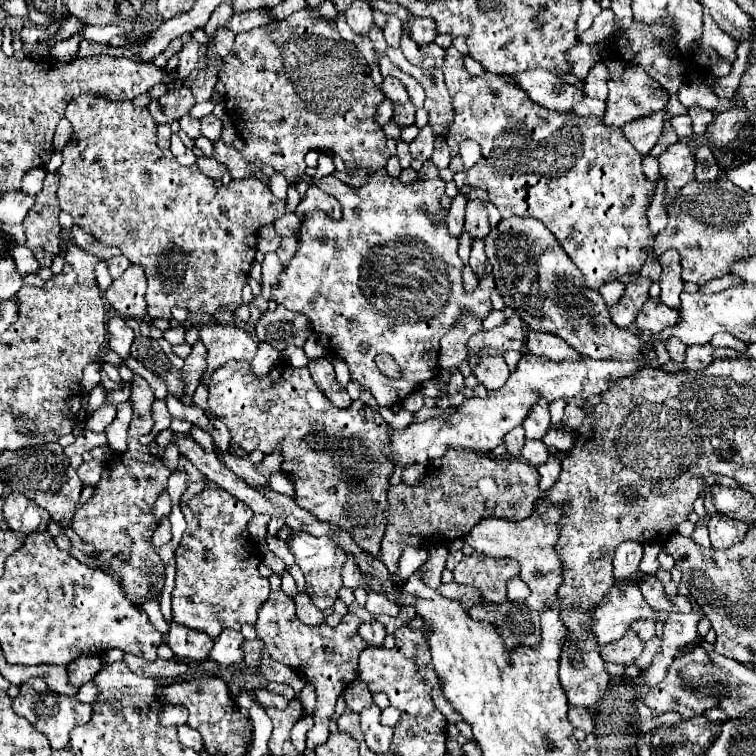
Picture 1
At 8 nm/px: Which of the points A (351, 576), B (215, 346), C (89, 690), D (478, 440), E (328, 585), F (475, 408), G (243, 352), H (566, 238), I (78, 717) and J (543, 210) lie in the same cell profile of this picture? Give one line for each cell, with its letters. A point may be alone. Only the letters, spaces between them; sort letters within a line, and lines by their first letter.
A
B G
C
D F
E
H J
I

